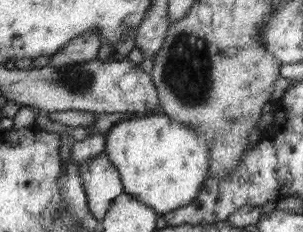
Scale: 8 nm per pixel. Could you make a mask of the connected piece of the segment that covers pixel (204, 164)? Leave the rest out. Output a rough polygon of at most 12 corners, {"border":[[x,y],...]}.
{"border":[[163,112],[104,136],[124,193],[160,216],[208,181],[201,134]]}

